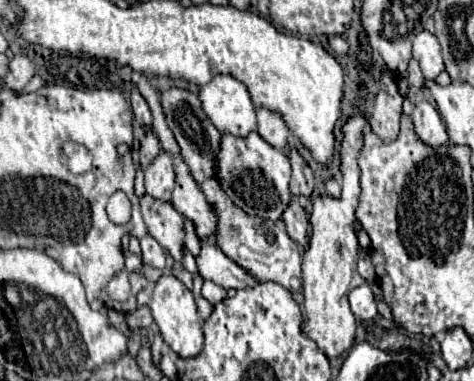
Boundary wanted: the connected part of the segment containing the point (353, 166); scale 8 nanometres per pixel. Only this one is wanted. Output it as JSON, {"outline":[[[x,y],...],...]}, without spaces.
{"outline":[[[354,115],[342,125],[342,147],[340,147],[340,175],[342,175],[342,193],[332,197],[328,193],[314,197],[314,209],[310,215],[310,243],[302,257],[302,279],[304,279],[304,331],[312,341],[318,343],[318,349],[326,353],[328,359],[342,355],[352,347],[356,333],[356,317],[348,305],[350,289],[364,283],[356,271],[358,261],[358,237],[354,223],[356,209],[360,201],[360,169],[358,155],[362,149],[362,133],[366,127],[364,115]]]}

